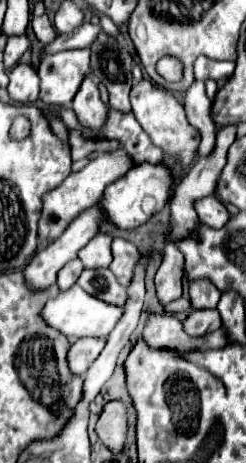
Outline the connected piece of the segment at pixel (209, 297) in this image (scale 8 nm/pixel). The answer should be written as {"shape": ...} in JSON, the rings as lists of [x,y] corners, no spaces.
{"shape":[[[196,280],[190,282],[190,300],[192,308],[216,308],[222,292],[210,280]]]}

